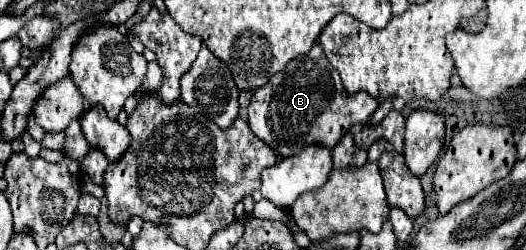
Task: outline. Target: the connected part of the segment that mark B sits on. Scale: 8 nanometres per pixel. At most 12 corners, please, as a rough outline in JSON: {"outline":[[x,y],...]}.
{"outline":[[319,42],[257,88],[249,126],[279,156],[333,148],[379,100],[349,94]]}

